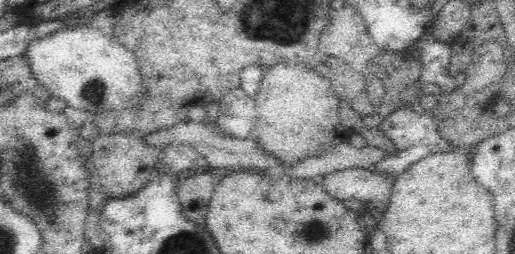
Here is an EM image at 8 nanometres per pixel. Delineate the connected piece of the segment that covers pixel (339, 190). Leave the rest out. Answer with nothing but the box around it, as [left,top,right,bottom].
[323,169,394,232]

